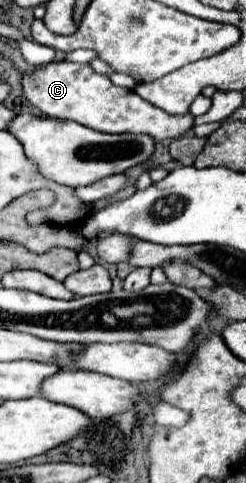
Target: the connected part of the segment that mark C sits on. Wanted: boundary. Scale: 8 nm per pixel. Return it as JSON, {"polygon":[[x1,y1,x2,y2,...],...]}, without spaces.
{"polygon":[[48,63,36,67,32,73,22,75,22,91,32,107,40,109,48,117,72,119,84,127,90,127,100,133,140,133,150,135,154,141,176,139,192,129,194,117,190,113,170,115,152,103,144,101,140,95,130,89,116,87,106,75,96,73,90,65,80,63]]}

